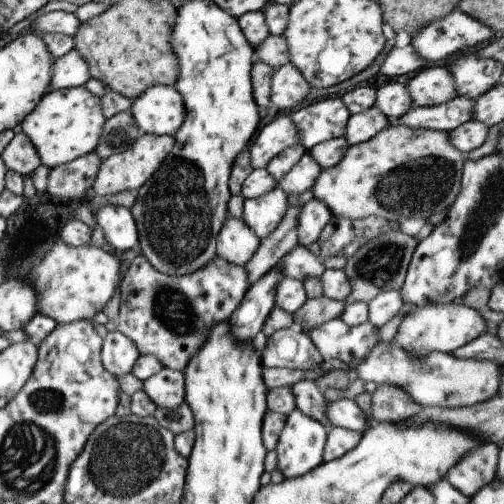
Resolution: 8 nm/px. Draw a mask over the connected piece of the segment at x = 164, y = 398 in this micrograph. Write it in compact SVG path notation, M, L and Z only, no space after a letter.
M162 369L141 382L141 390L157 408L174 408L184 402L184 377L181 372Z

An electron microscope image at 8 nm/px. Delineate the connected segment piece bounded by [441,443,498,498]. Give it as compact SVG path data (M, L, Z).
M491 443L473 448L470 454L463 454L461 460L451 464L441 481L451 484L460 494L471 498L479 488L494 482L497 450L498 446Z

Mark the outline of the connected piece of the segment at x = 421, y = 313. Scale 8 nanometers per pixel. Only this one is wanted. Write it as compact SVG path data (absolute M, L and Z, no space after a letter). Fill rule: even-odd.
M461 303L428 305L413 308L407 314L403 314L393 336L393 342L399 349L413 352L413 354L435 351L449 353L461 348L463 344L471 342L486 331L485 320L479 316L478 312Z

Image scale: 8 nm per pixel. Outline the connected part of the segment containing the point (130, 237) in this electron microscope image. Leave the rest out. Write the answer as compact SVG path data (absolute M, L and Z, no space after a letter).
M103 206L95 214L95 223L103 230L110 250L131 250L139 243L135 222L127 208Z

